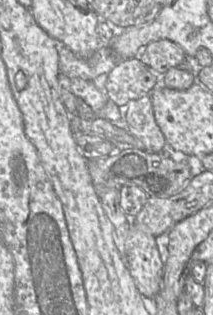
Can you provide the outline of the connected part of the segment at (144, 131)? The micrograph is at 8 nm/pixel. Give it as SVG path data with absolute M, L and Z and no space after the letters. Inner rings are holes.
M150 94L129 102L123 110L123 124L144 150L154 153L163 151L166 140L155 121Z

